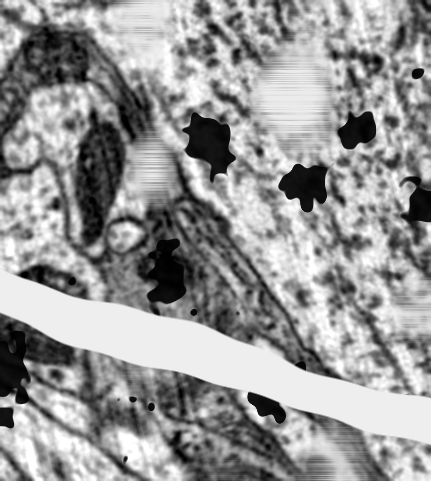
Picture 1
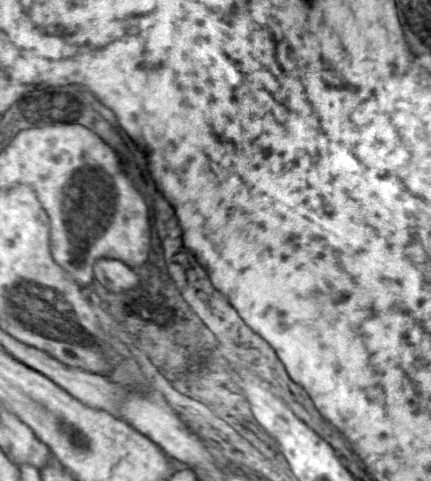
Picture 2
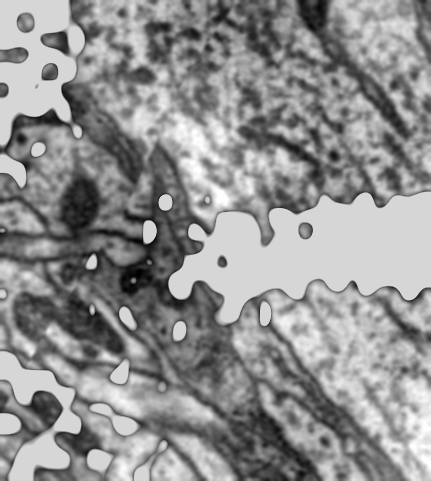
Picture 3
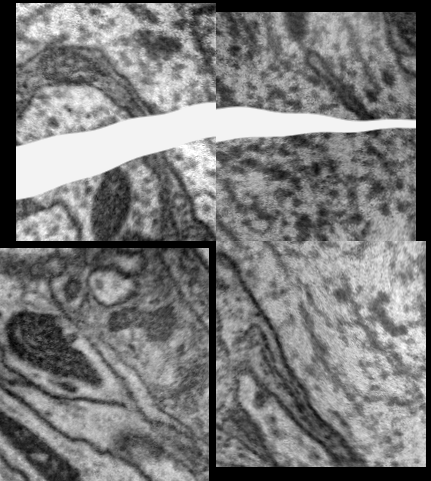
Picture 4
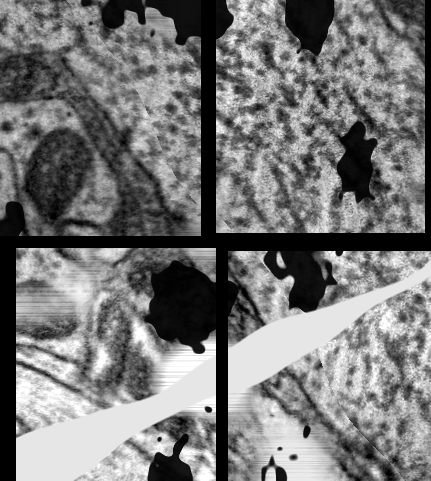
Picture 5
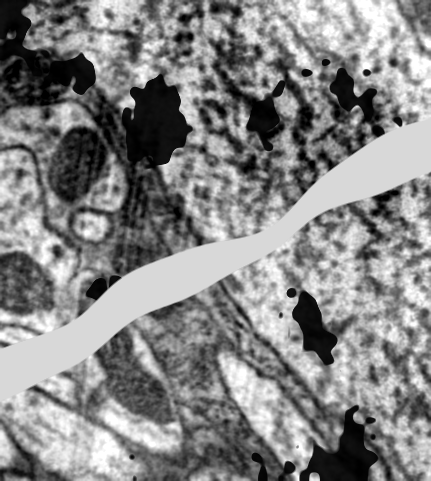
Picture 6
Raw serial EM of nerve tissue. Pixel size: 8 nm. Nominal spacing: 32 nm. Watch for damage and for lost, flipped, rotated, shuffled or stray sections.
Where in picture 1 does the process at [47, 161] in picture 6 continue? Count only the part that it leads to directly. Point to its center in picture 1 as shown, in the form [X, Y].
[105, 178]

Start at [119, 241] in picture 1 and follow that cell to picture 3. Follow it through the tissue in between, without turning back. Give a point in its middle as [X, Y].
[123, 253]

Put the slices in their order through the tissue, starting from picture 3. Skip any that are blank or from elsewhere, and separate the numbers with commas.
3, 4, 2, 1, 5, 6

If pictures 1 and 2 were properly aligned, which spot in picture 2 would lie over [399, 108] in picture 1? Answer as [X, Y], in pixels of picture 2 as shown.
[388, 130]

